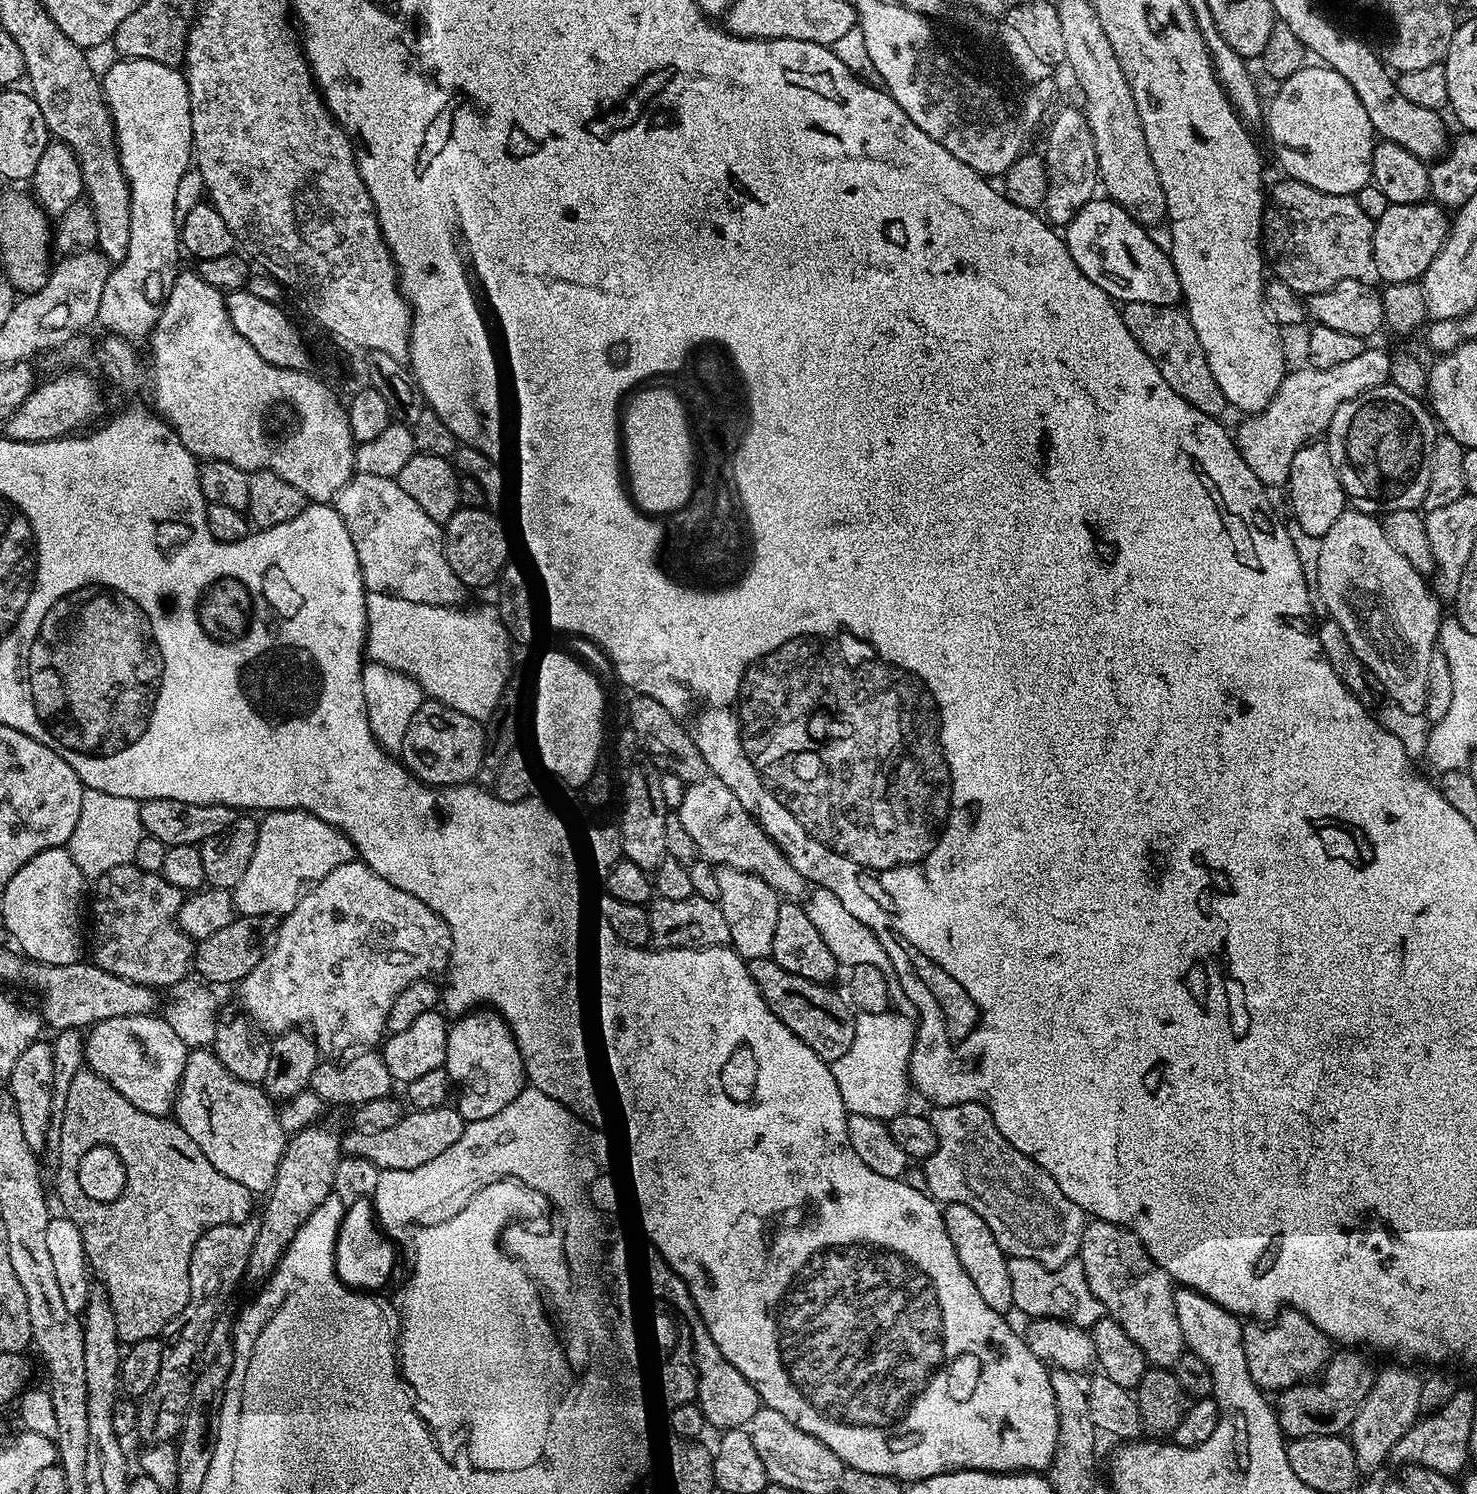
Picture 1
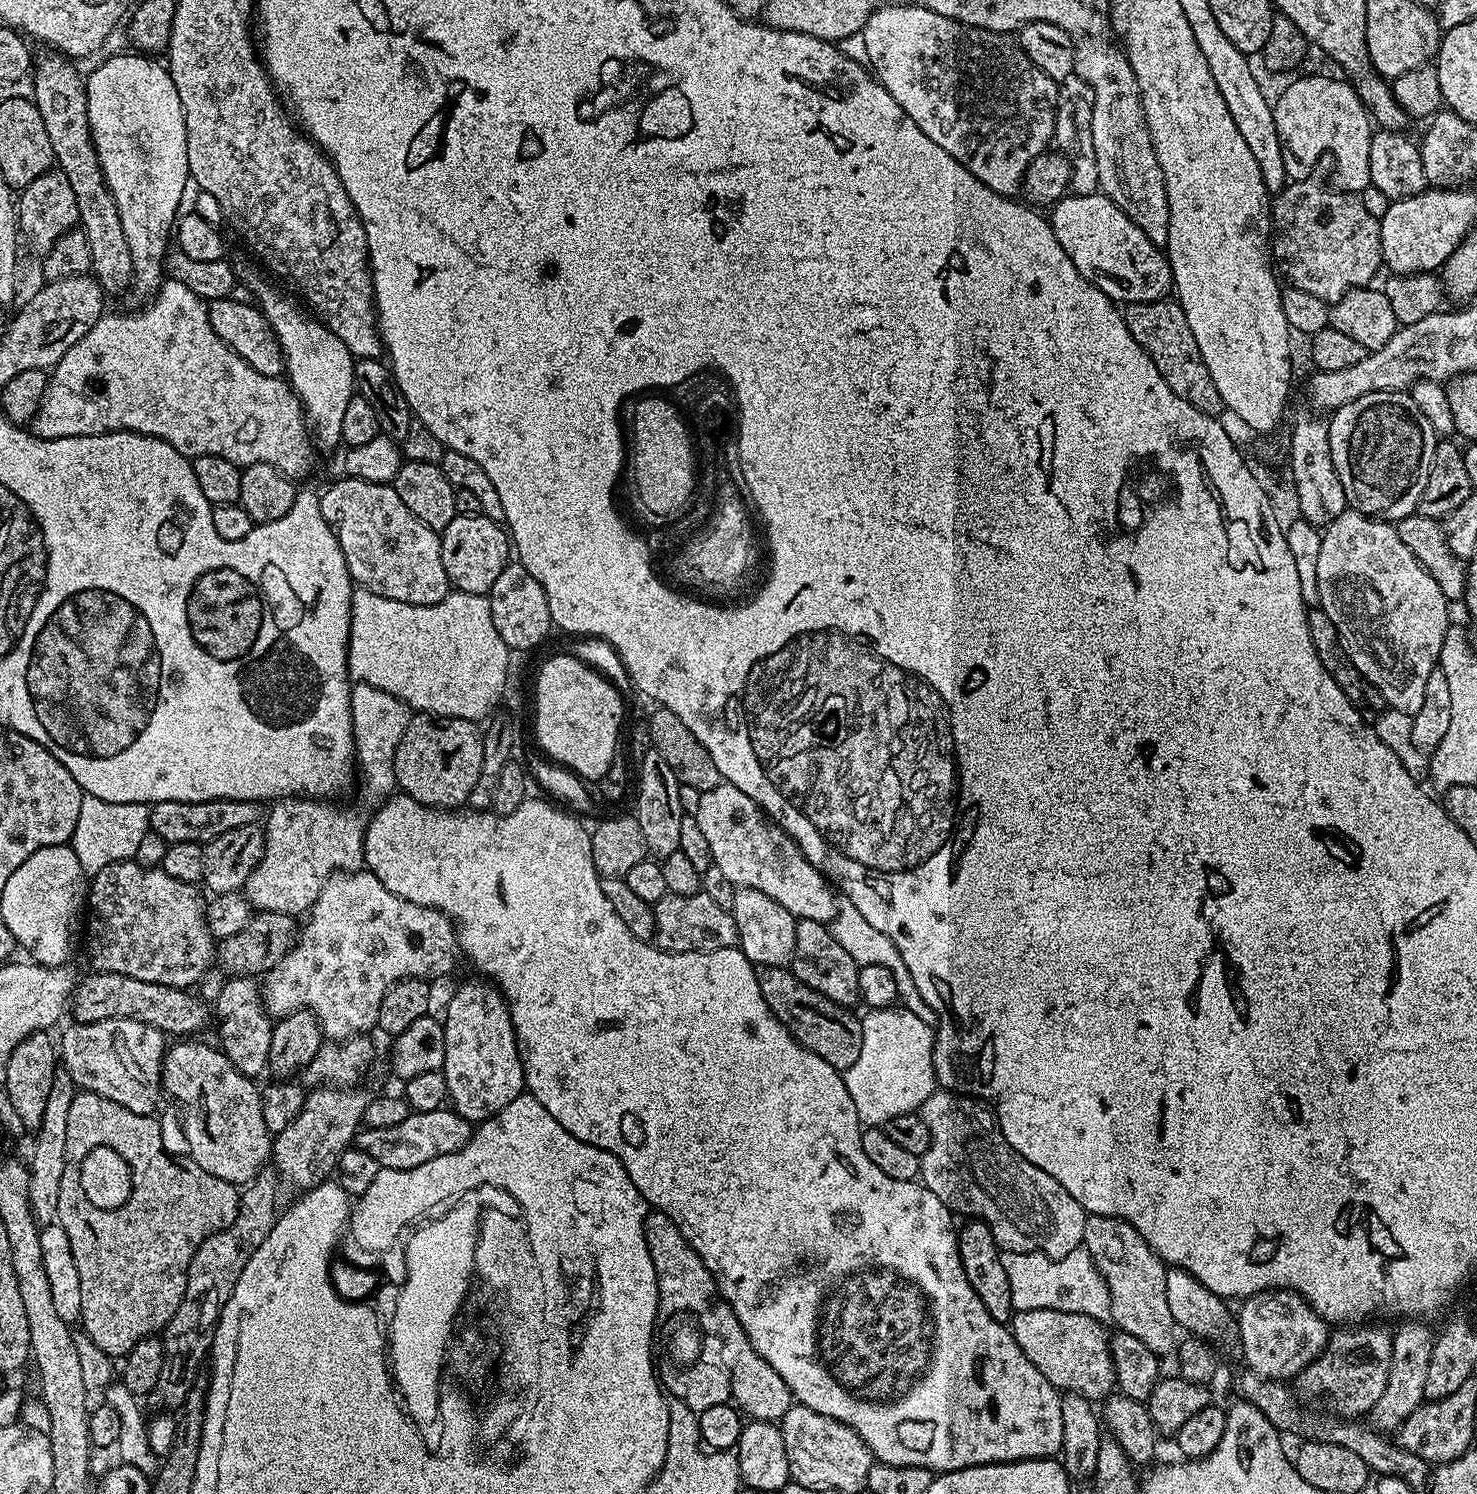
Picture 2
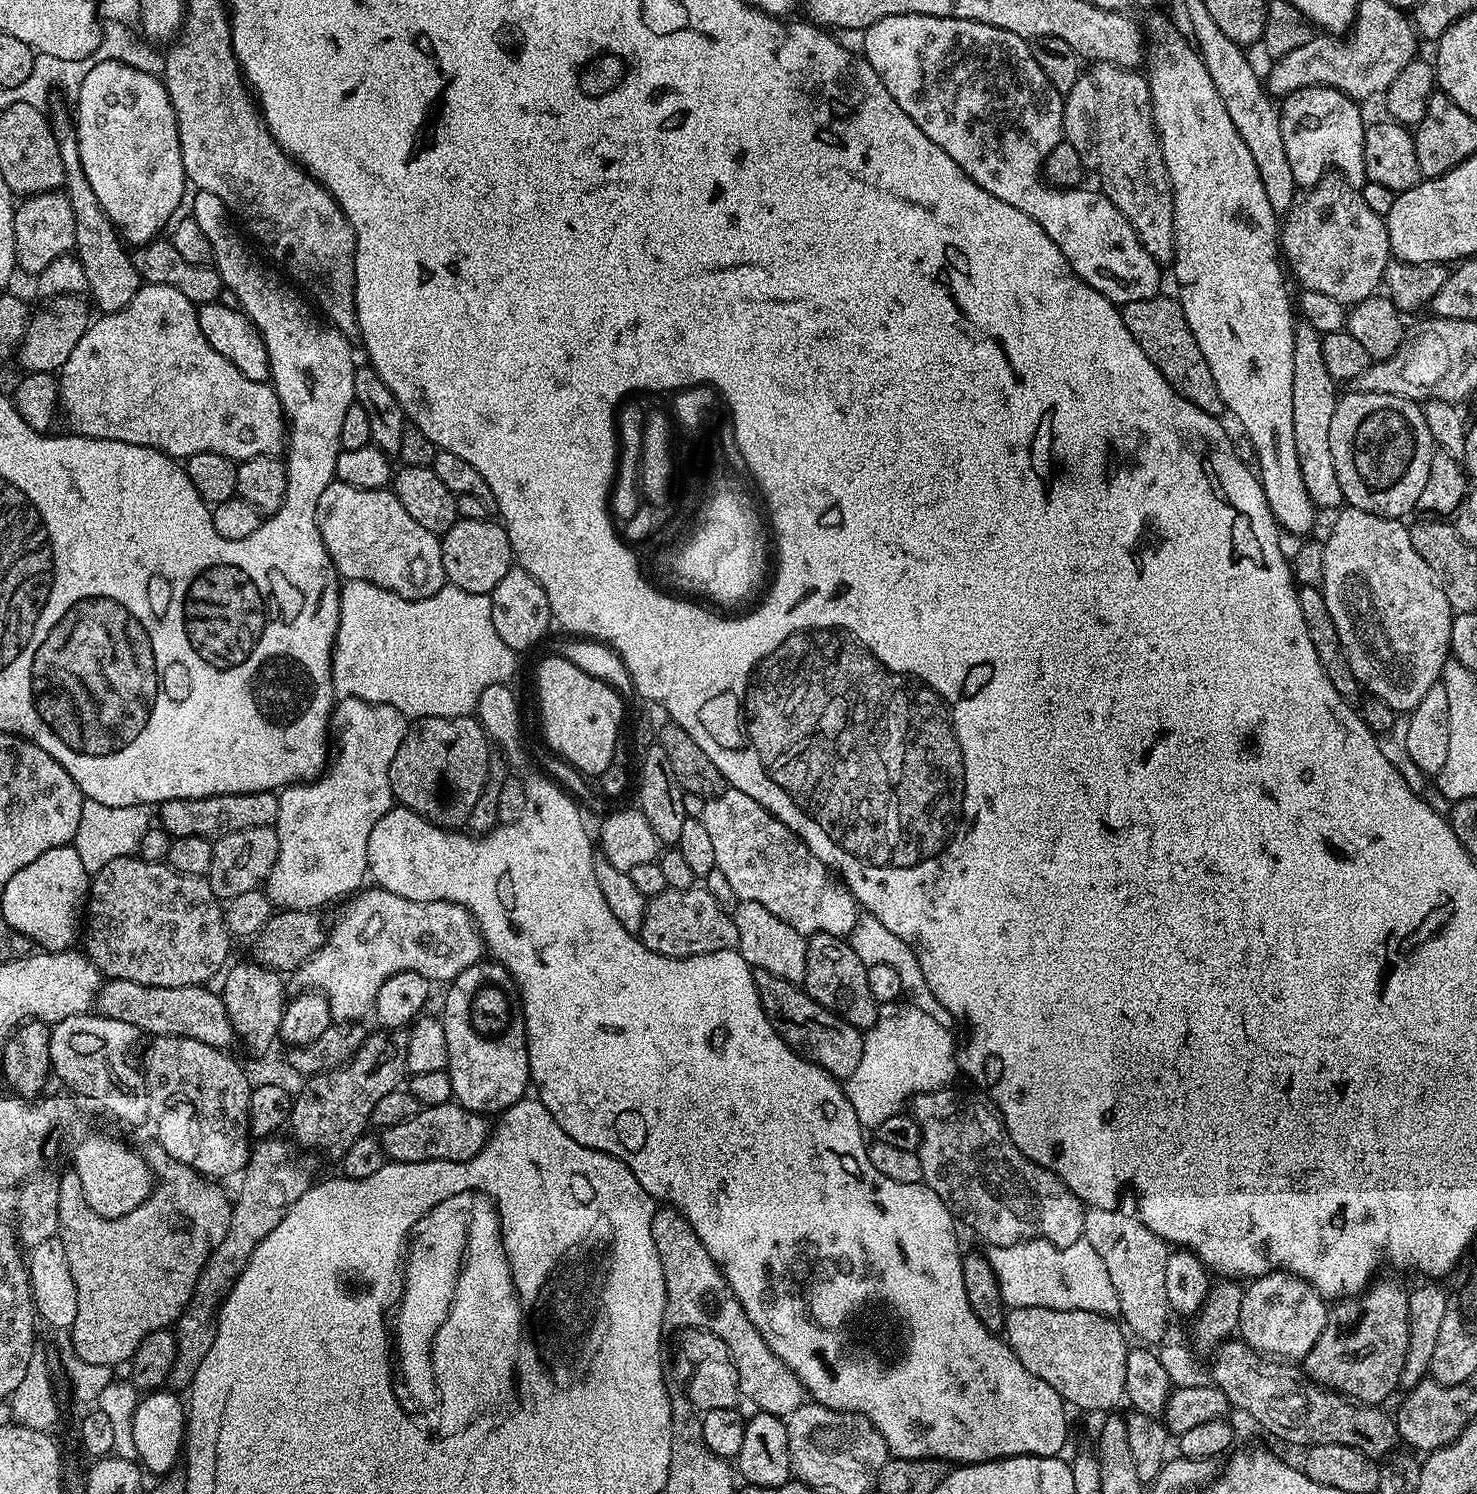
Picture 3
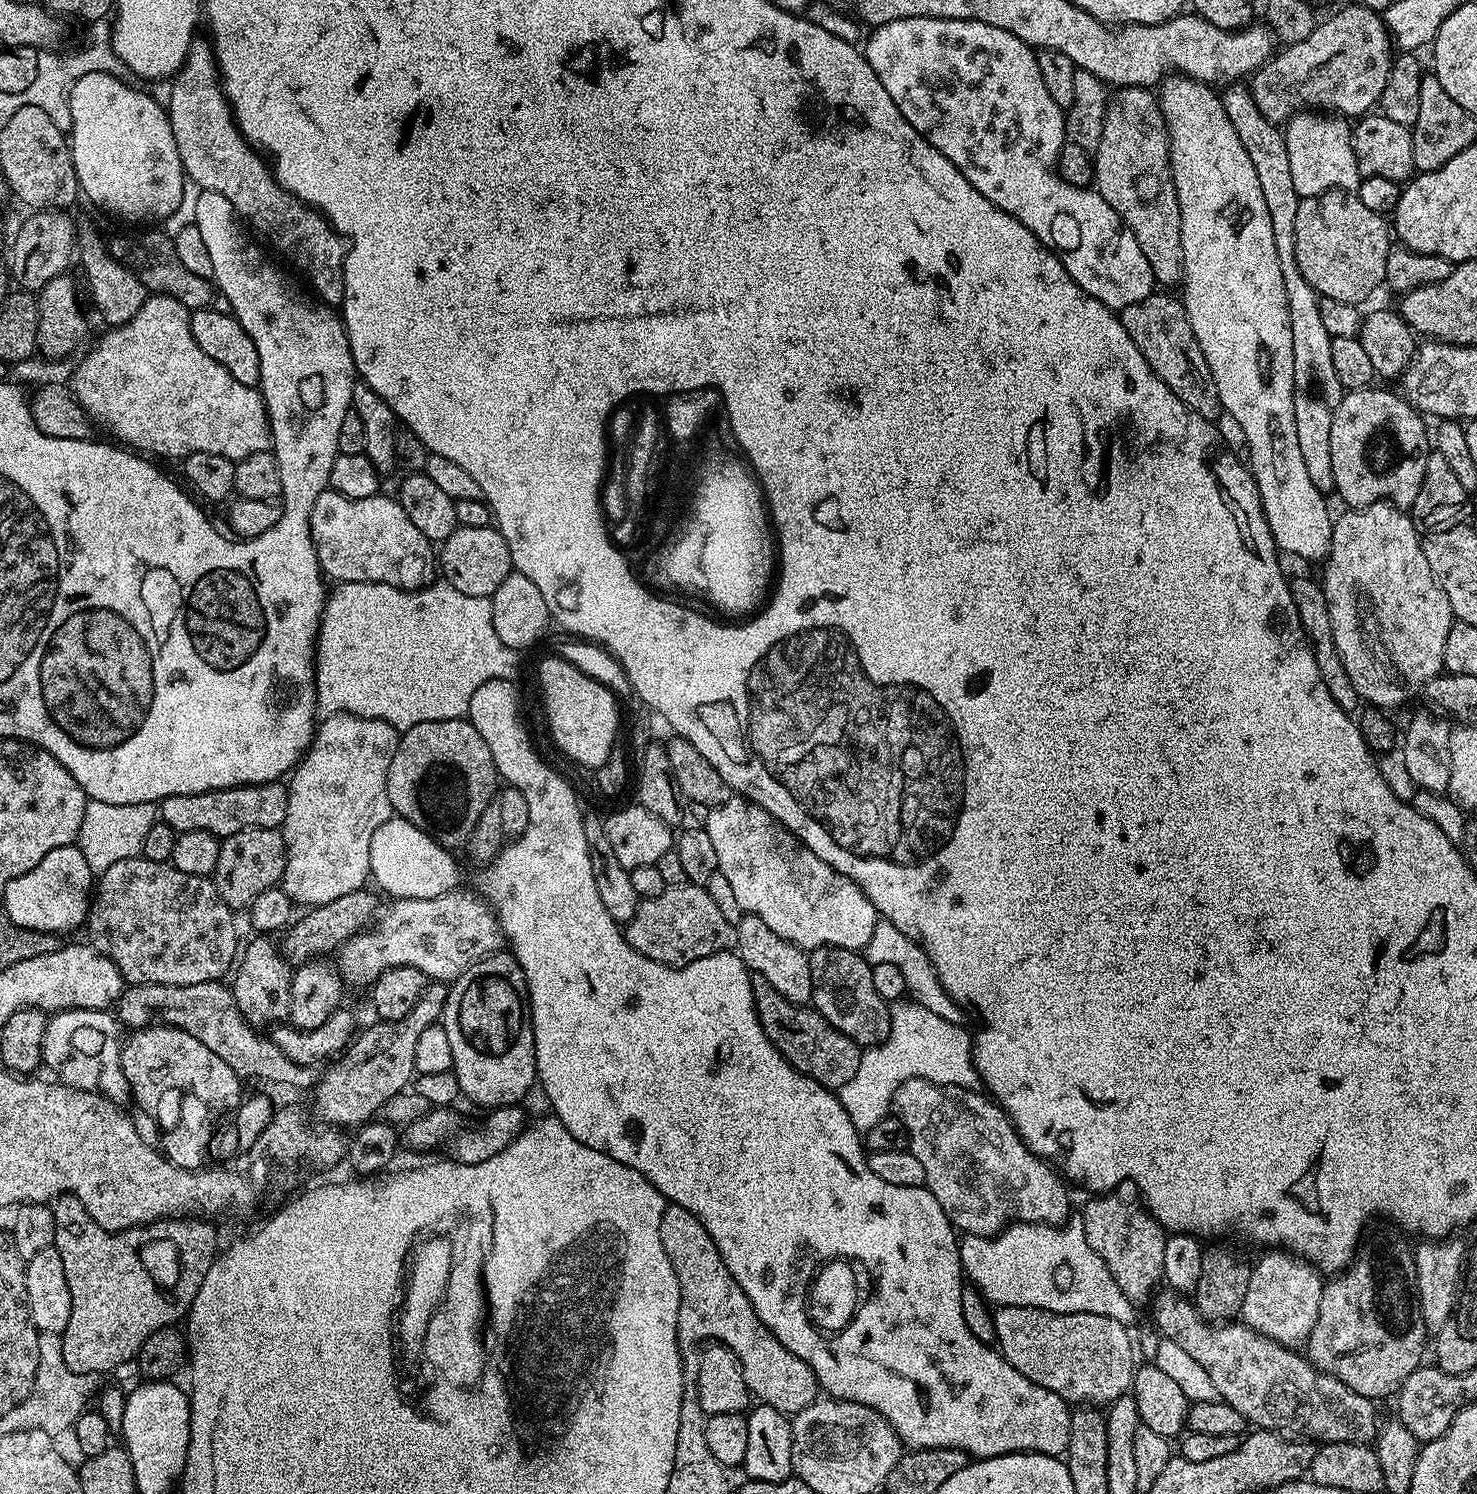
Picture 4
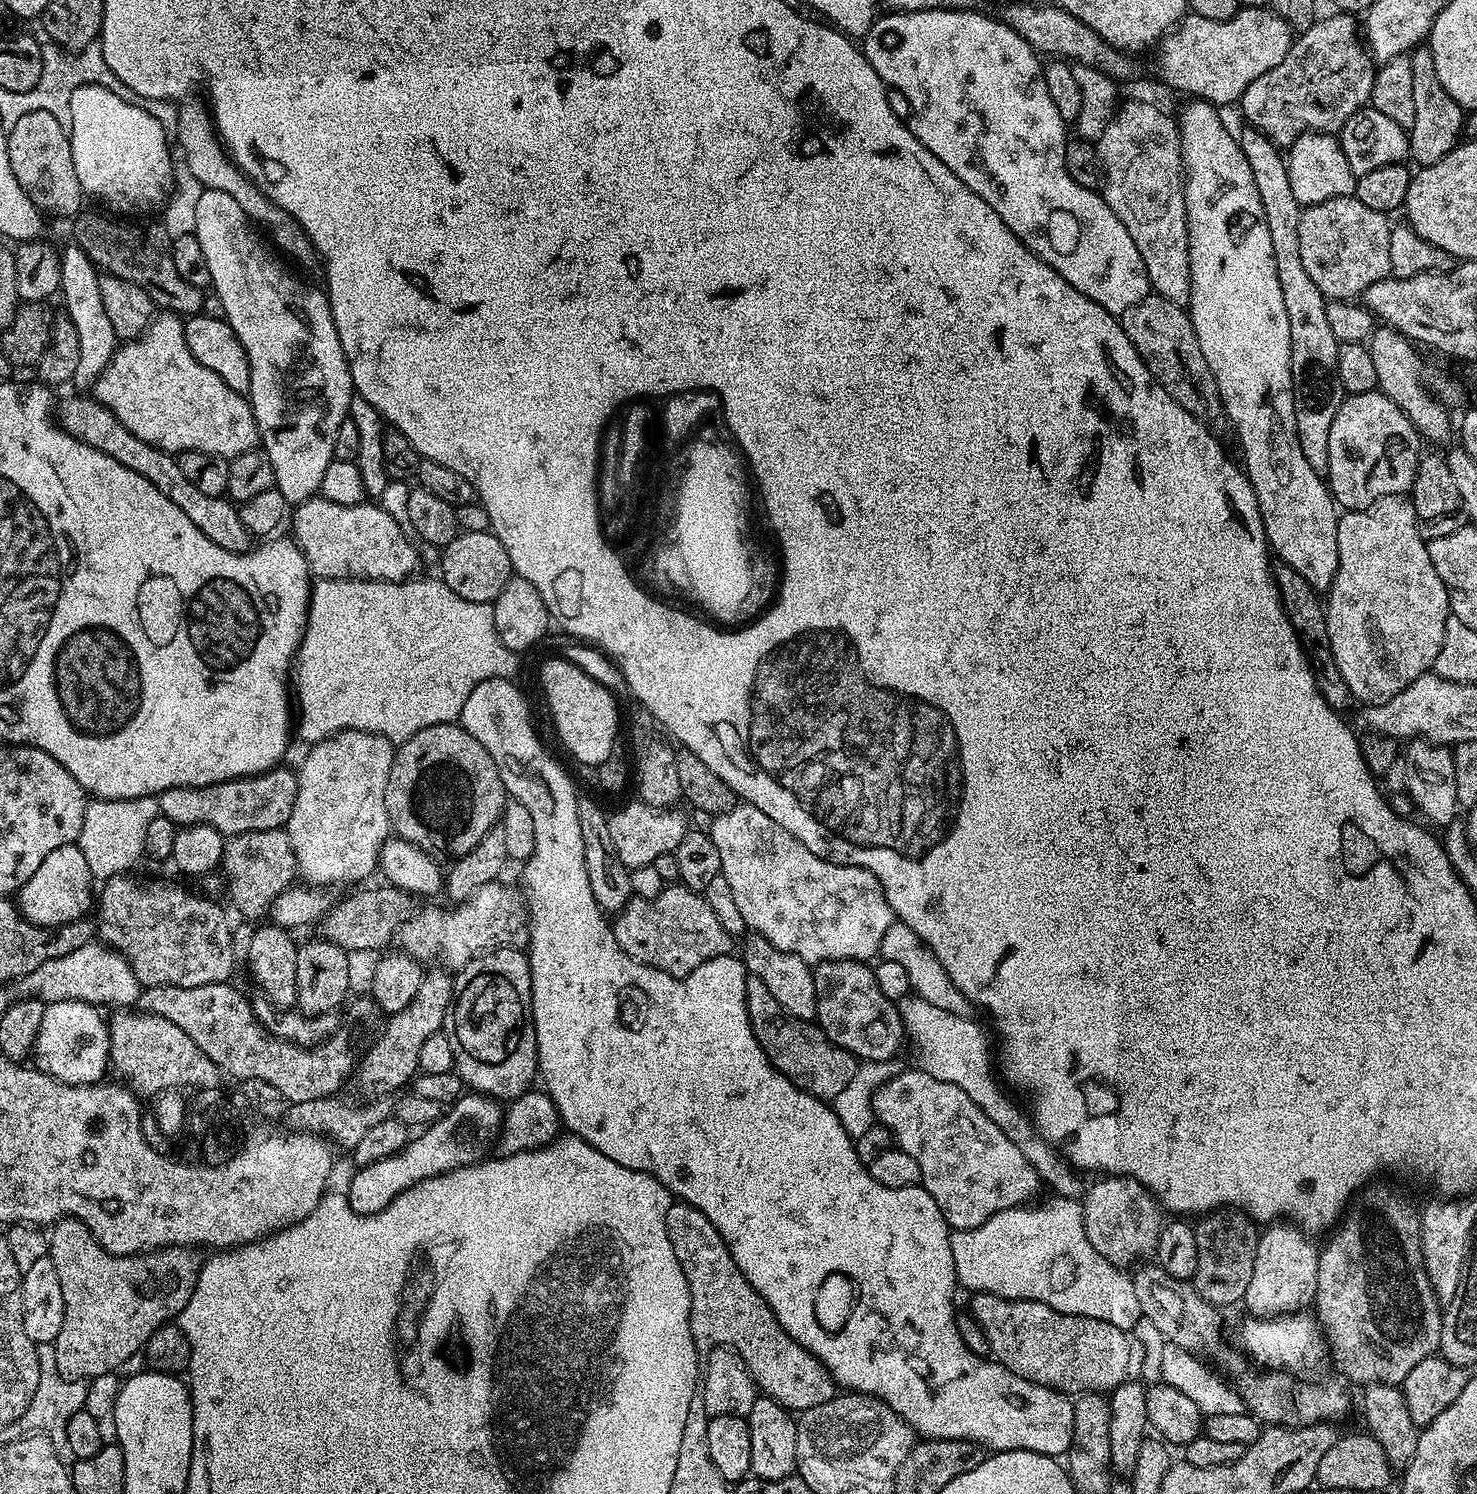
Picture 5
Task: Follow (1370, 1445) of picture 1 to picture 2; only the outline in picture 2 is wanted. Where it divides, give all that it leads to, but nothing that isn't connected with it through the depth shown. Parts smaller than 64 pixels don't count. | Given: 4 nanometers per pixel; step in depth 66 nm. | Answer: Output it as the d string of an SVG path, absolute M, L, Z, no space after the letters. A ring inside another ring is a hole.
M1410 1318L1404 1322L1400 1329L1392 1332L1392 1361L1390 1362L1390 1378L1386 1378L1386 1390L1382 1390L1382 1398L1374 1402L1374 1406L1368 1411L1366 1420L1373 1429L1385 1434L1395 1433L1406 1418L1420 1404L1424 1403L1424 1391L1426 1390L1426 1374L1430 1367L1430 1354L1434 1339L1431 1323L1420 1318Z

